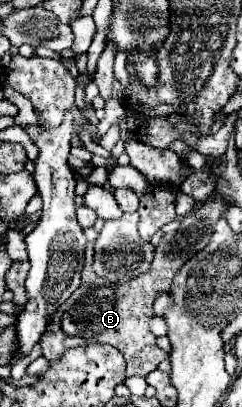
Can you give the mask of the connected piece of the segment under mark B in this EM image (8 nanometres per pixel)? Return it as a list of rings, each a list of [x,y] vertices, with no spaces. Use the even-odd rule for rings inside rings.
[[[214,193],[216,199],[208,199],[194,215],[188,215],[180,221],[180,229],[176,233],[168,233],[162,237],[162,241],[156,245],[156,255],[150,265],[150,269],[140,275],[138,279],[130,283],[108,283],[106,279],[98,277],[92,271],[94,257],[92,255],[92,243],[86,247],[86,263],[82,269],[82,285],[72,293],[72,297],[64,303],[62,311],[54,313],[54,319],[50,327],[40,337],[42,353],[48,361],[56,361],[66,349],[70,347],[82,347],[88,343],[110,343],[126,357],[126,373],[128,377],[140,375],[146,377],[152,373],[164,359],[168,359],[168,353],[156,345],[156,337],[152,335],[148,321],[154,317],[154,297],[158,291],[170,291],[170,281],[174,273],[198,251],[202,251],[212,235],[212,229],[216,221],[222,217],[220,211],[224,209],[226,201],[220,199]],[[78,335],[92,335],[88,339]]]

